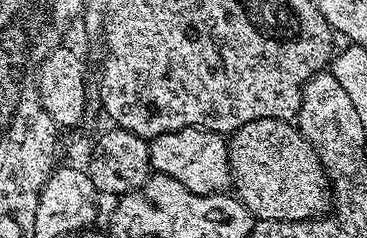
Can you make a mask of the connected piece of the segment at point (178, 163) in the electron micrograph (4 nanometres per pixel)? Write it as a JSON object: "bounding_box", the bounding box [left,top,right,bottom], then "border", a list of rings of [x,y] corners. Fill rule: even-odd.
{"bounding_box":[148,126,231,194],"border":[[[199,126],[166,131],[148,141],[150,163],[159,176],[178,179],[187,190],[195,194],[225,192],[231,186],[227,140],[212,130]]]}

